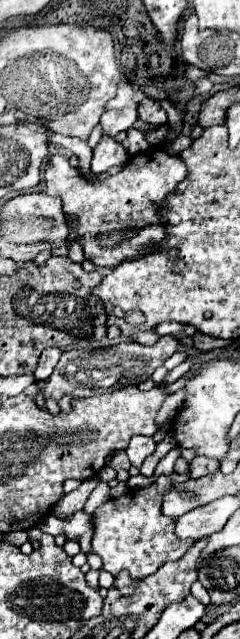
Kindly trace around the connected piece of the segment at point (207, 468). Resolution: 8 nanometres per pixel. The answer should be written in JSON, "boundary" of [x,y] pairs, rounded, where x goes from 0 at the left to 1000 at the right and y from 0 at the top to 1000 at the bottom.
{"boundary":[[[808,714],[808,720],[792,723],[792,742],[800,742],[800,748],[833,748],[833,745],[883,742],[900,736],[908,736],[908,723],[892,723],[892,717]]]}

